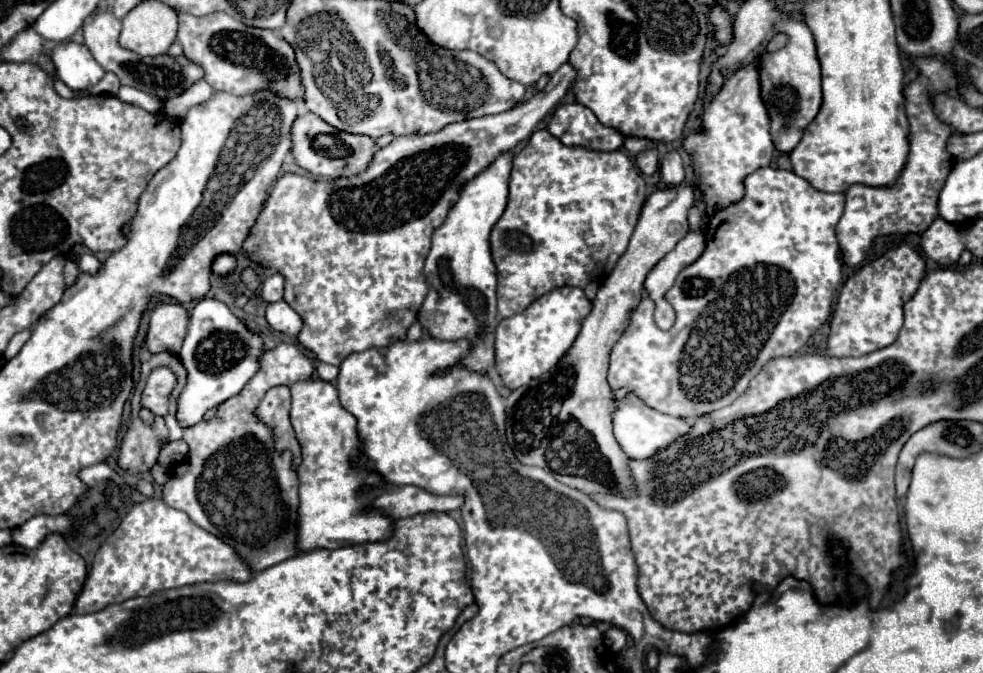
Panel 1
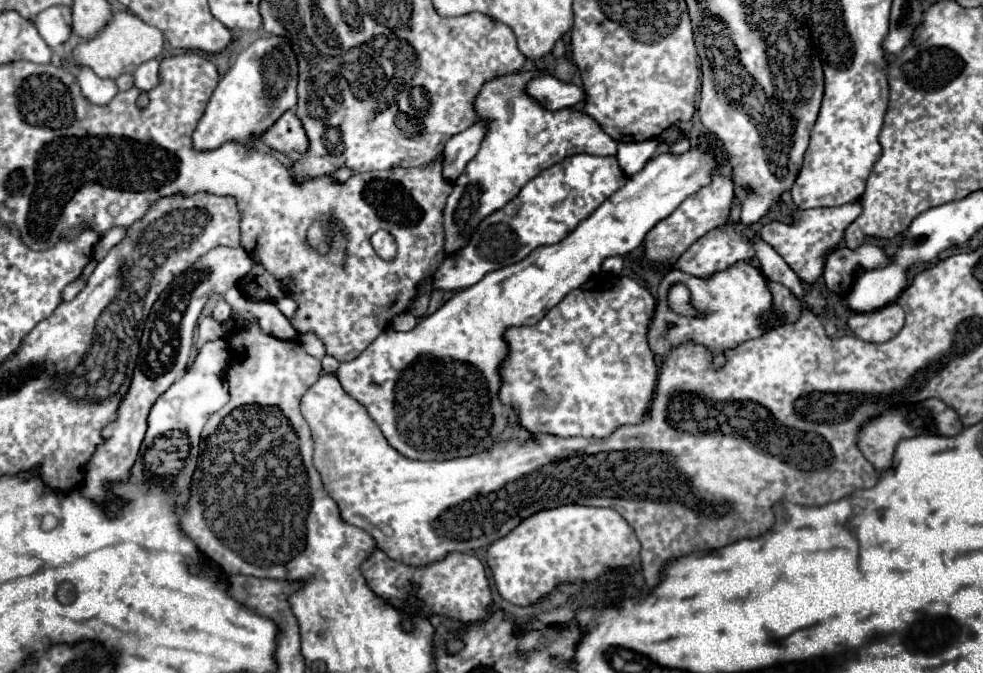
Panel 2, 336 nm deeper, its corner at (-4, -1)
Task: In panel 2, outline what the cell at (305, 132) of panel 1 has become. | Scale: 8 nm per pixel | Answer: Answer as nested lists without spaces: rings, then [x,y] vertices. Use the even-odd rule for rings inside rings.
[[[286,111],[274,127],[262,135],[262,143],[280,153],[306,153],[308,135],[294,111]]]

